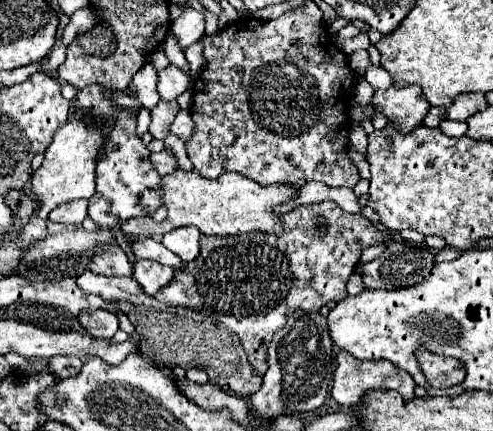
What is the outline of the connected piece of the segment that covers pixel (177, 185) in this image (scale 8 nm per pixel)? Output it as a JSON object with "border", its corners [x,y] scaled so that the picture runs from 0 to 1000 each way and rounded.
{"border":[[[357,394],[353,404],[329,408],[333,432],[333,478],[341,483],[341,506],[329,520],[316,520],[308,506],[268,506],[268,515],[252,515],[243,534],[260,534],[260,543],[308,548],[320,552],[341,534],[365,524],[398,524],[418,548],[462,548],[462,543],[491,543],[503,534],[552,538],[572,543],[576,520],[568,497],[556,483],[596,464],[604,455],[600,432],[527,432],[511,422],[503,408],[483,399],[458,399],[434,418],[406,408],[402,399],[373,399]]]}

